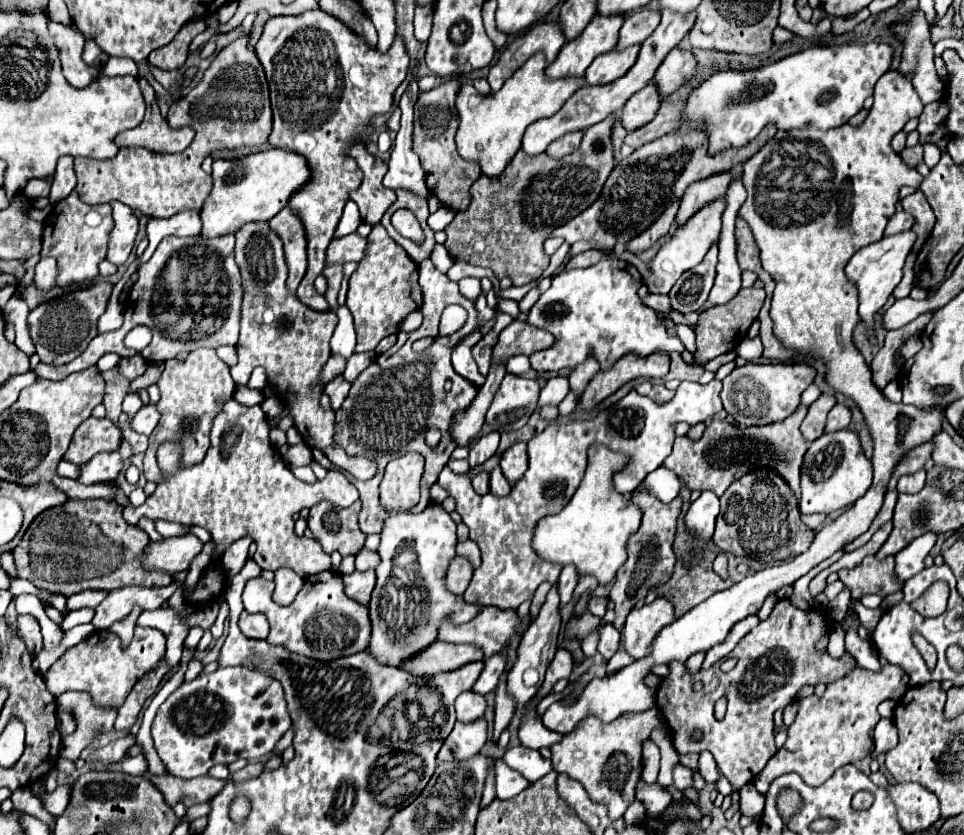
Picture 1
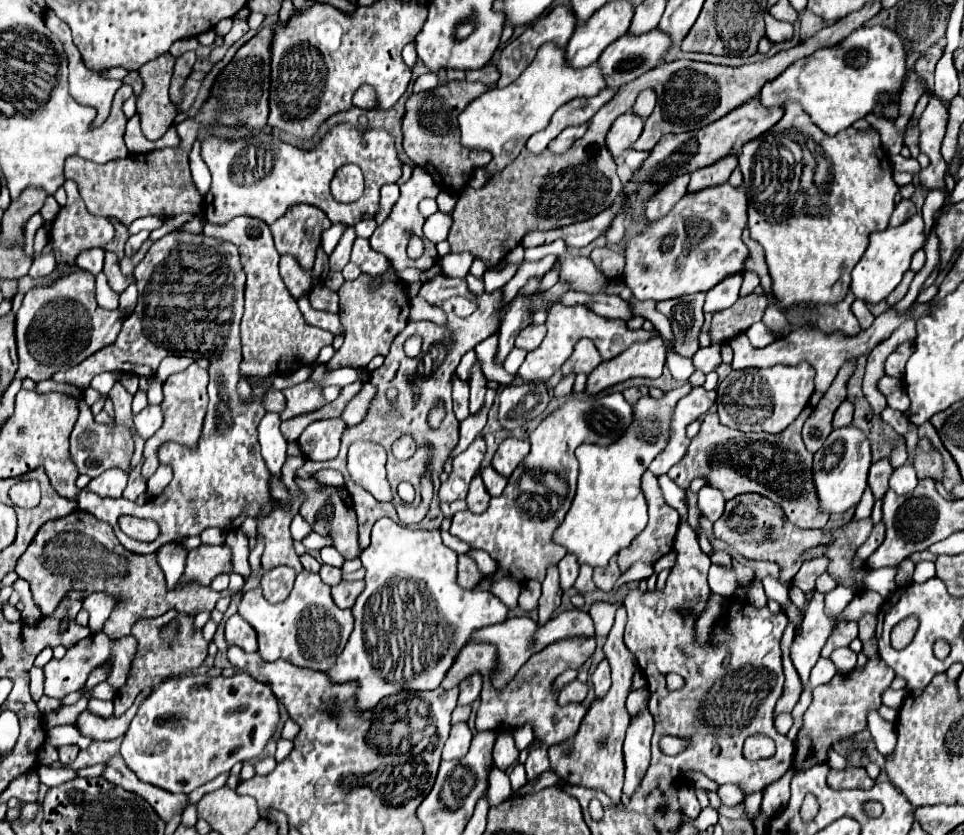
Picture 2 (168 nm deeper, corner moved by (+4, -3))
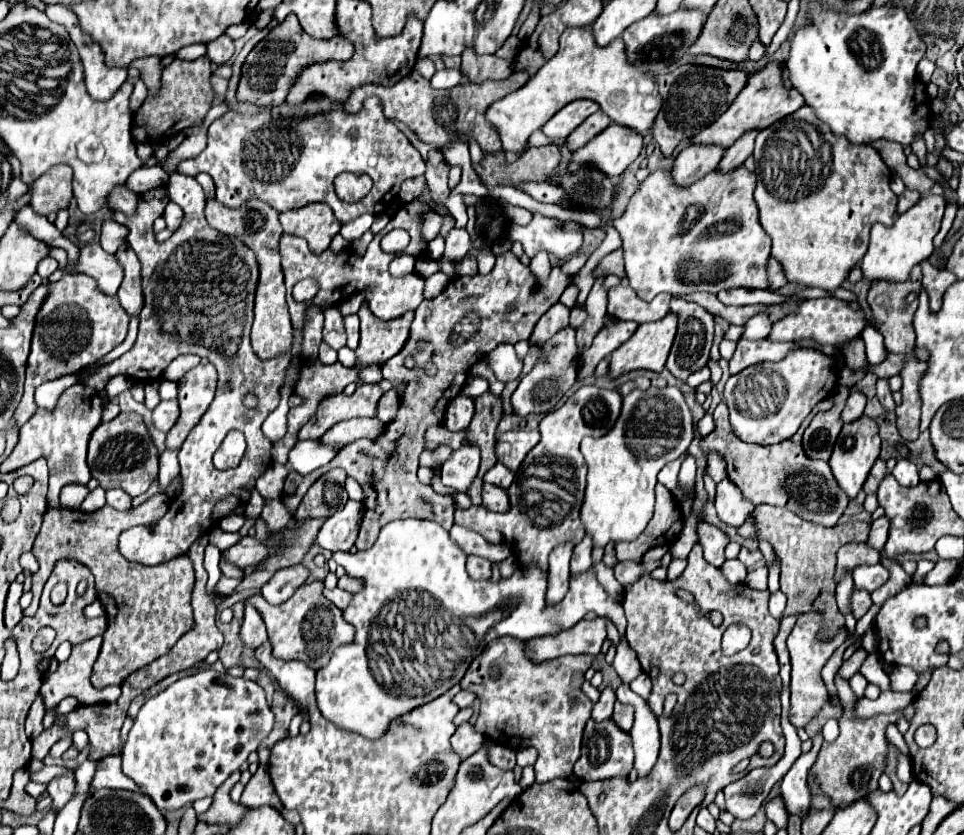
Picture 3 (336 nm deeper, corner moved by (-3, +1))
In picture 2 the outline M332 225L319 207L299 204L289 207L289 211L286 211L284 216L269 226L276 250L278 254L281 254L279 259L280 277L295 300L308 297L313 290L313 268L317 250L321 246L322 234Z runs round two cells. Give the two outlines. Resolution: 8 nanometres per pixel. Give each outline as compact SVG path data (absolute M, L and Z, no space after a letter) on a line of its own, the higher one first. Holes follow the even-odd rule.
M299 204L289 207L269 229L278 254L293 255L305 270L313 270L322 234L332 225L319 207Z
M281 254L279 272L284 285L295 300L308 297L313 290L313 270L305 270L293 255Z

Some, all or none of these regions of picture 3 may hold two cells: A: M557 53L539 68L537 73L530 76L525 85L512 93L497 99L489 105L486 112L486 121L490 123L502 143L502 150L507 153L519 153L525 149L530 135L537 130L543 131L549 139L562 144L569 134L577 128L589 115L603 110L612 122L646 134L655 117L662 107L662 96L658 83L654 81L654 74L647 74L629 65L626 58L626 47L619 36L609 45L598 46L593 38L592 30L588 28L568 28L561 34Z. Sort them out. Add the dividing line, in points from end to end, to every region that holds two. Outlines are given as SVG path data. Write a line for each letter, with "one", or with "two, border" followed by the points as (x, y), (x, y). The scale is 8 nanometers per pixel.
A: two, border (600, 109), (593, 100), (578, 98), (565, 104), (542, 128)

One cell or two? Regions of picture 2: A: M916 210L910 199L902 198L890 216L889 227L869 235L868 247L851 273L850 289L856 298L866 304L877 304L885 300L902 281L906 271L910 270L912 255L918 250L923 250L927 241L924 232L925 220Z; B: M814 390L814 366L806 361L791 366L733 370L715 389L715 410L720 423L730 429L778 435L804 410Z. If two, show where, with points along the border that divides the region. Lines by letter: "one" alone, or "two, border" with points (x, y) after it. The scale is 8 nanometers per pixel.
A: two, border (916, 213), (913, 213), (896, 226), (889, 226)
B: one

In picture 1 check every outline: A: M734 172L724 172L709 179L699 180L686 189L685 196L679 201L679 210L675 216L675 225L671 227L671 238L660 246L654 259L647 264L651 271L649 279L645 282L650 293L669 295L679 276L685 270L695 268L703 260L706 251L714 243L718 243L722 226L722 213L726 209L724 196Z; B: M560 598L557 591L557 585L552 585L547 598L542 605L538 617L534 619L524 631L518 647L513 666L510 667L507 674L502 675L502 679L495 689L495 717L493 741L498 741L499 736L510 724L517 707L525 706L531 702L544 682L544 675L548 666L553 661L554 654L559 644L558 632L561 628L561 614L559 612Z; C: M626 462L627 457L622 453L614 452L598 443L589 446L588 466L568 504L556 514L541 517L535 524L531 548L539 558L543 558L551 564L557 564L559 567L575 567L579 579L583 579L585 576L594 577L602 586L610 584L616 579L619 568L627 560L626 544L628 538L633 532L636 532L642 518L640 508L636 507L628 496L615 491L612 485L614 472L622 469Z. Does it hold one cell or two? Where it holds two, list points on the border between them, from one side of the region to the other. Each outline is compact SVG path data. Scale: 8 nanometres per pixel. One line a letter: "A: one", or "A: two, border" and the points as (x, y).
A: two, border (723, 197), (706, 203), (683, 224), (675, 225)
B: two, border (506, 674), (506, 692), (518, 706)
C: one

